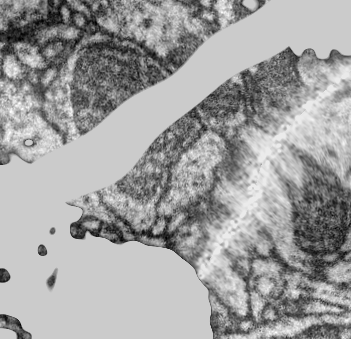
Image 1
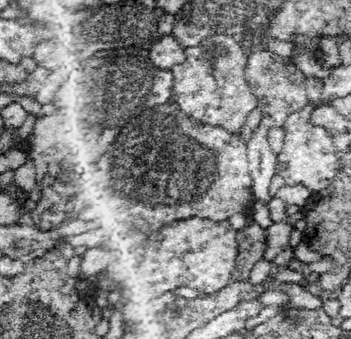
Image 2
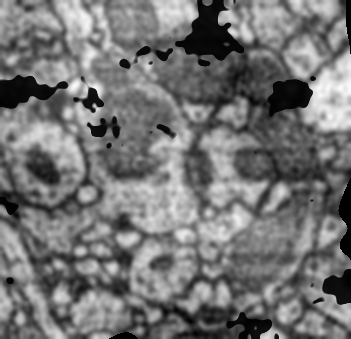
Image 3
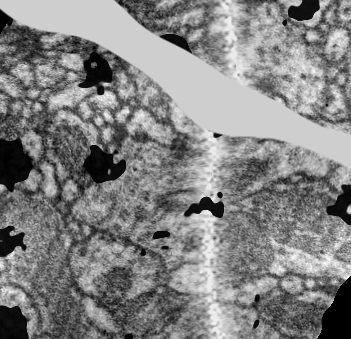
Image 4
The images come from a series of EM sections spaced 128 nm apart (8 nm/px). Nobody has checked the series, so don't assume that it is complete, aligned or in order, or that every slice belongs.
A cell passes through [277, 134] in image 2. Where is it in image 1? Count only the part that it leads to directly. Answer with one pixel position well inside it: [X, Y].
[31, 153]

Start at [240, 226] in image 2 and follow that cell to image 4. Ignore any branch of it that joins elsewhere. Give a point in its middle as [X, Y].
[148, 126]

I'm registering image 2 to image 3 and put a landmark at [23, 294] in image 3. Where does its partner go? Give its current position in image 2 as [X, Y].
[309, 294]

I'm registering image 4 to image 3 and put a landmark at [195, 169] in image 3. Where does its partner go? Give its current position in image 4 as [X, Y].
[133, 228]

